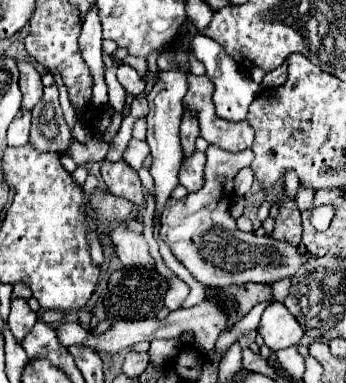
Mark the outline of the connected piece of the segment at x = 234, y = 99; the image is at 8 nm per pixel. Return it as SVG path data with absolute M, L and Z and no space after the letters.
M196 34L190 38L190 46L192 46L192 52L196 56L196 60L200 60L204 66L206 66L206 74L212 78L216 90L214 90L214 106L216 106L216 114L224 120L232 120L232 122L238 122L238 120L244 120L246 114L248 114L248 106L250 102L258 96L260 92L260 86L252 80L252 76L248 76L248 72L244 72L230 56L226 56L226 52L222 50L222 46L218 42L214 42L212 38L208 36L202 36L202 34Z

